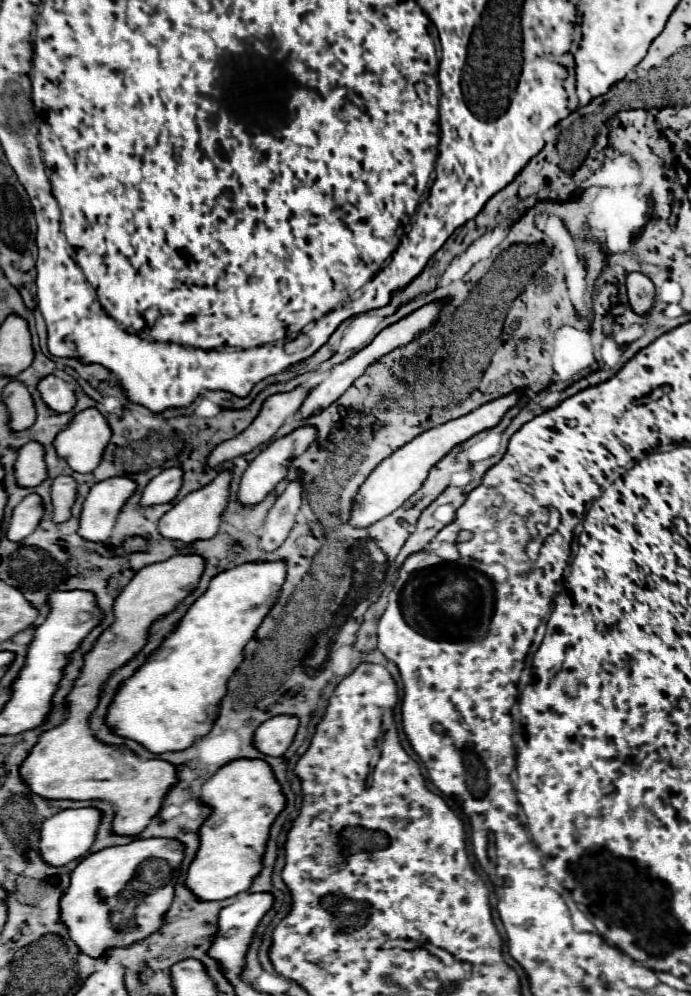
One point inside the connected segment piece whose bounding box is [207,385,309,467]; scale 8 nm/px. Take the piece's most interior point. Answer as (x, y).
(275, 409)

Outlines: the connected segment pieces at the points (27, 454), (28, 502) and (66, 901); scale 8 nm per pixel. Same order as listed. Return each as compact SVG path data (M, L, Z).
M29 441L19 449L15 471L17 471L17 481L25 487L37 487L47 479L45 449L39 441Z
M37 493L27 495L13 511L11 523L7 527L7 539L21 541L27 535L31 535L37 529L37 525L41 523L43 511L45 511L43 497L37 495Z
M165 837L133 839L127 845L115 845L87 855L73 869L71 885L61 899L61 917L69 927L69 935L79 945L79 949L93 959L101 959L107 949L131 947L133 943L157 933L163 925L167 909L171 907L175 883L181 875L179 871L183 855L185 845L177 839L165 839Z

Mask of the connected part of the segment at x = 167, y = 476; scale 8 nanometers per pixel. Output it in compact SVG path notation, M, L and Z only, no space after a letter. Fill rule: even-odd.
M169 467L147 483L143 497L141 497L141 503L143 505L169 503L179 493L181 483L183 483L183 471L179 467Z

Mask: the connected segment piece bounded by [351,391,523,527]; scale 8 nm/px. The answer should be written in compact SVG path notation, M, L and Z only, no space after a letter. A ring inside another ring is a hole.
M513 391L509 395L503 395L495 401L489 401L481 407L477 407L475 411L453 419L445 425L439 425L431 431L425 431L423 435L415 437L411 443L403 445L399 451L395 451L395 455L387 457L367 479L365 483L359 487L355 503L353 503L353 511L351 511L351 523L355 527L369 527L375 521L387 517L389 513L393 513L395 509L399 509L413 493L417 493L421 489L421 485L425 483L429 471L457 445L461 445L463 441L471 439L473 435L485 431L485 429L493 429L499 425L499 421L503 419L503 415L517 405L517 401L521 399L523 391Z

